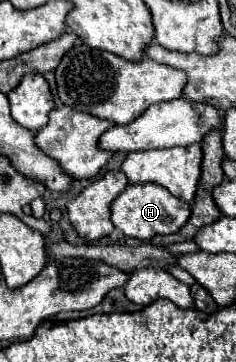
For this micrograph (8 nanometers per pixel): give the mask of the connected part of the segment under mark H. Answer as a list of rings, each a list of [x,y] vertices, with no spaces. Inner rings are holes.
[[[146,182],[144,186],[132,186],[128,184],[126,190],[112,202],[112,222],[118,230],[124,232],[124,236],[138,238],[138,240],[150,240],[156,234],[174,234],[178,232],[190,218],[190,204],[168,194],[162,186],[154,186],[152,182]]]

